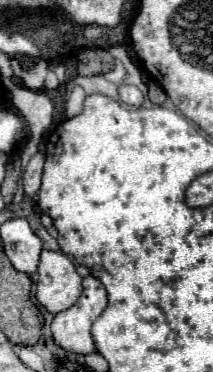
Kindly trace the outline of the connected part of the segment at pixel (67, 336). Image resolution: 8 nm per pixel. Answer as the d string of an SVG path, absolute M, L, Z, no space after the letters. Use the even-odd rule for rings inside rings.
M86 276L82 286L84 290L78 302L72 308L54 316L52 336L54 342L66 350L78 354L90 354L96 350L90 336L90 326L108 306L108 298L106 298L106 288L94 276Z

